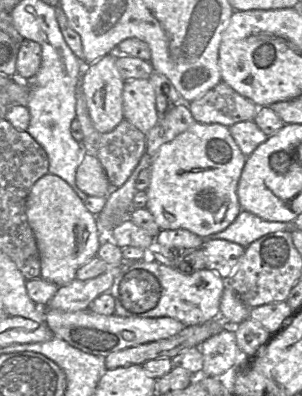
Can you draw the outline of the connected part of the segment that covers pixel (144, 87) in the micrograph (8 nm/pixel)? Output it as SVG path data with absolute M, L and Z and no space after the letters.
M149 79L125 80L123 86L124 118L144 134L158 121L155 91Z

